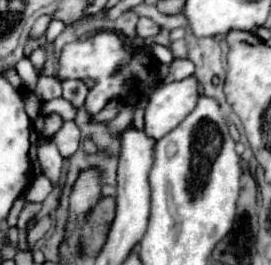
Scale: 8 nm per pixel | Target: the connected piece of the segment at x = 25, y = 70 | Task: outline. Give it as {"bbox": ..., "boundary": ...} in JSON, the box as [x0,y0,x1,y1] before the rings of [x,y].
{"bbox":[17,57,39,93],"boundary":[[[23,57],[17,65],[17,73],[19,73],[19,77],[21,77],[21,81],[23,81],[23,85],[25,85],[25,89],[29,89],[31,93],[35,91],[35,85],[37,85],[37,79],[39,79],[39,75],[37,75],[37,71],[35,71],[35,67],[31,65],[31,61],[29,61],[29,57]]]}

